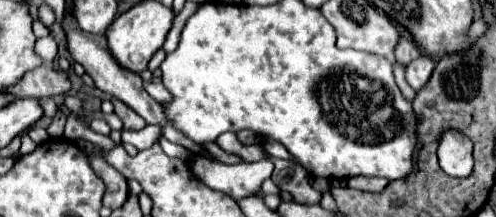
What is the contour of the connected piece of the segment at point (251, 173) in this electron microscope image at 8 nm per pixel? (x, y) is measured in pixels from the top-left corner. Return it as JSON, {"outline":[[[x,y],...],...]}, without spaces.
{"outline":[[[196,157],[190,165],[192,173],[210,189],[226,191],[226,195],[234,197],[236,201],[248,195],[260,193],[262,179],[272,175],[272,161],[254,161],[254,163],[238,163],[238,165],[224,165],[214,159]]]}

